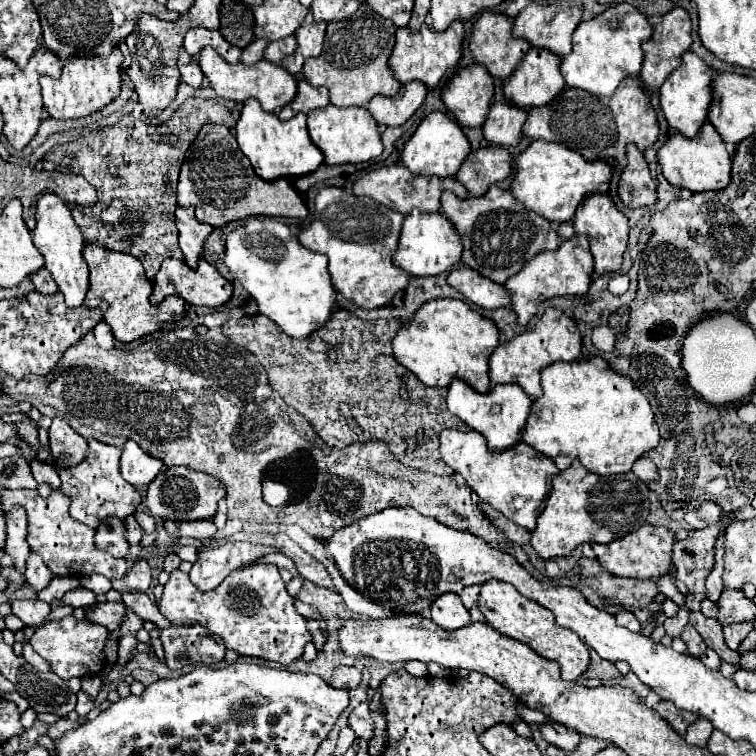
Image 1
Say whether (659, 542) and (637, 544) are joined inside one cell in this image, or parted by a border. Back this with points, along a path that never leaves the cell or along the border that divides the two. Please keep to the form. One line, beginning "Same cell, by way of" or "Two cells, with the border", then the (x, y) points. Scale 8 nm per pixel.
Same cell, by way of (648, 542)

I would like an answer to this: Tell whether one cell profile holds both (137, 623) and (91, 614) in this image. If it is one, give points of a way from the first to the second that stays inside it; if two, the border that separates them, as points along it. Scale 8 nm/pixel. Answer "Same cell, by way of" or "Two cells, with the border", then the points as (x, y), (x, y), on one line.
Two cells, with the border (120, 629), (123, 618), (125, 617), (126, 608)

